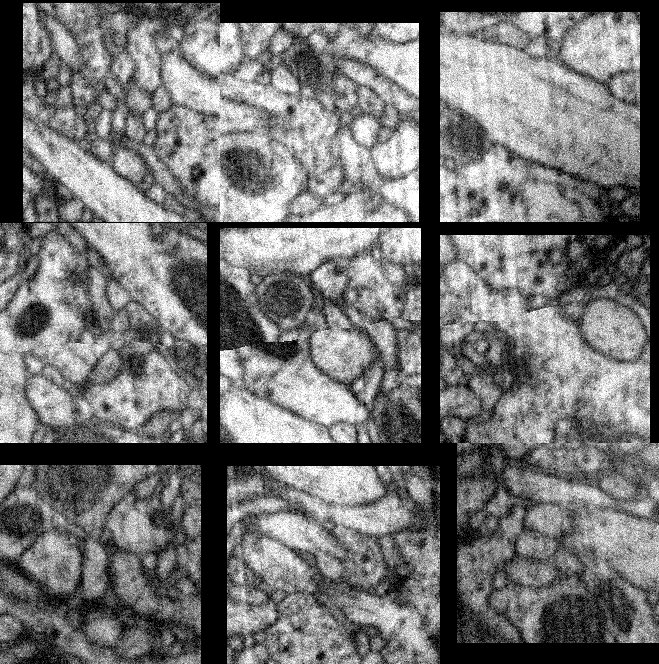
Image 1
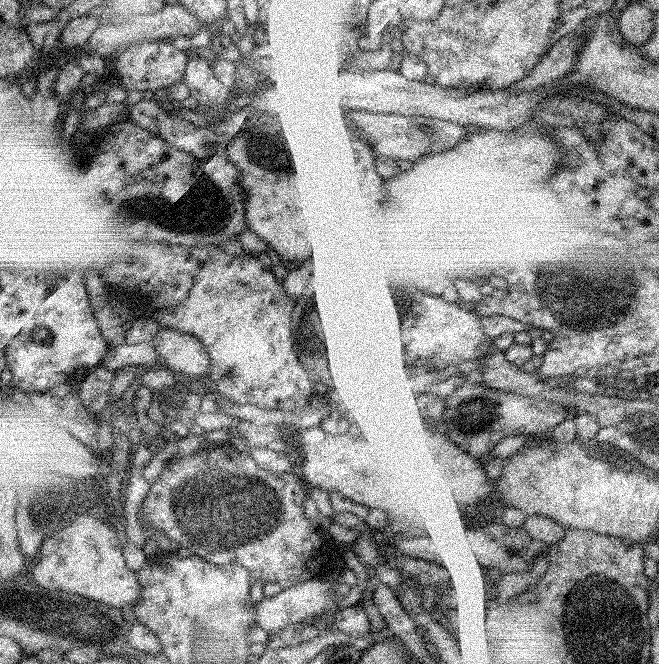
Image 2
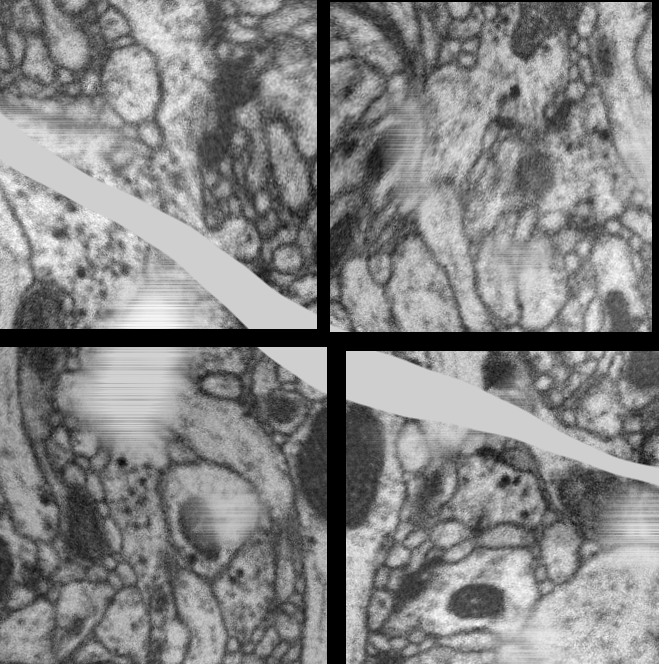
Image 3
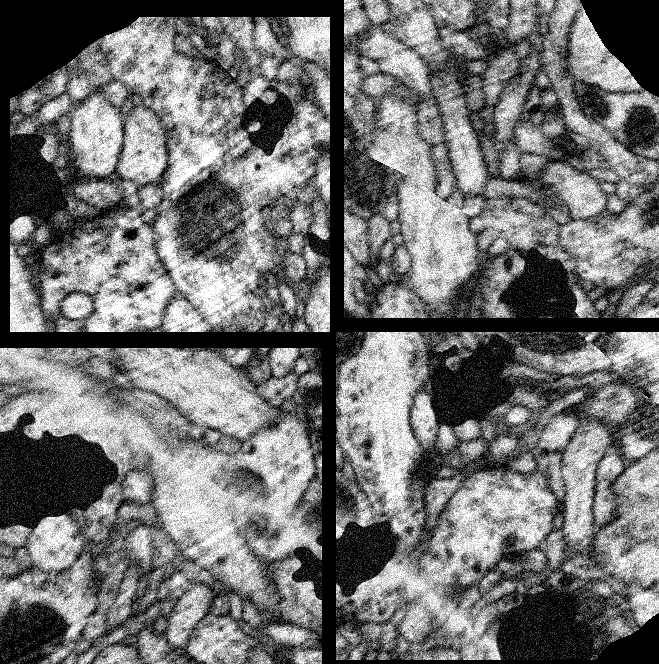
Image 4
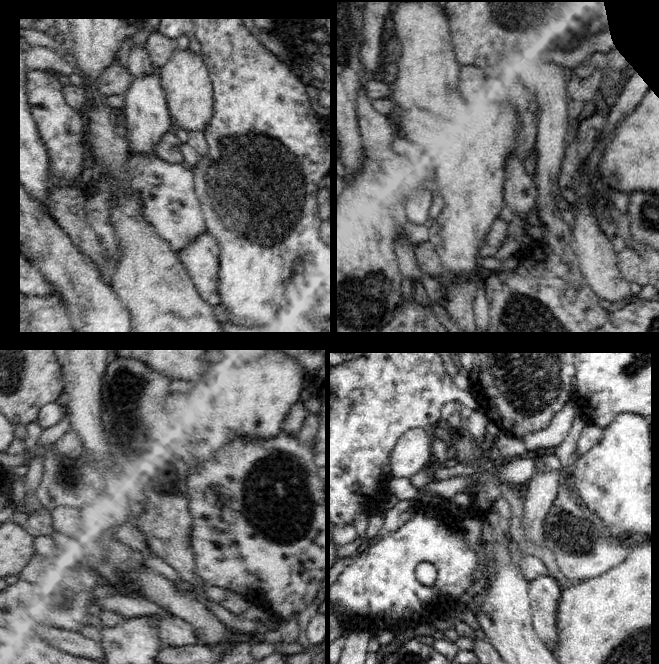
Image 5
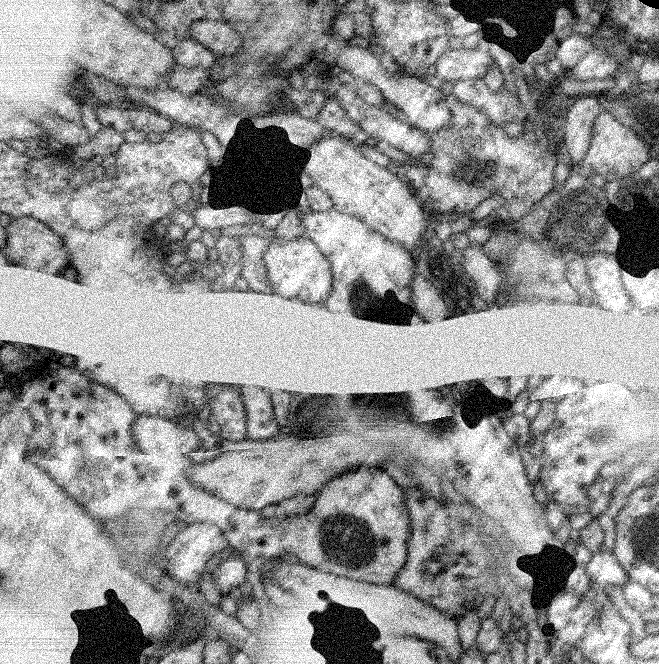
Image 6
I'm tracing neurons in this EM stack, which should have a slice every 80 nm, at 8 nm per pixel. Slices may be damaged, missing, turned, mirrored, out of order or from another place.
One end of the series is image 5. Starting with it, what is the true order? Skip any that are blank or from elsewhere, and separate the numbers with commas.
5, 2, 4, 6, 1, 3

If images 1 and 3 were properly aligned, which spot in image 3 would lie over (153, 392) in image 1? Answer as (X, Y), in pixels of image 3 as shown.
(491, 483)

